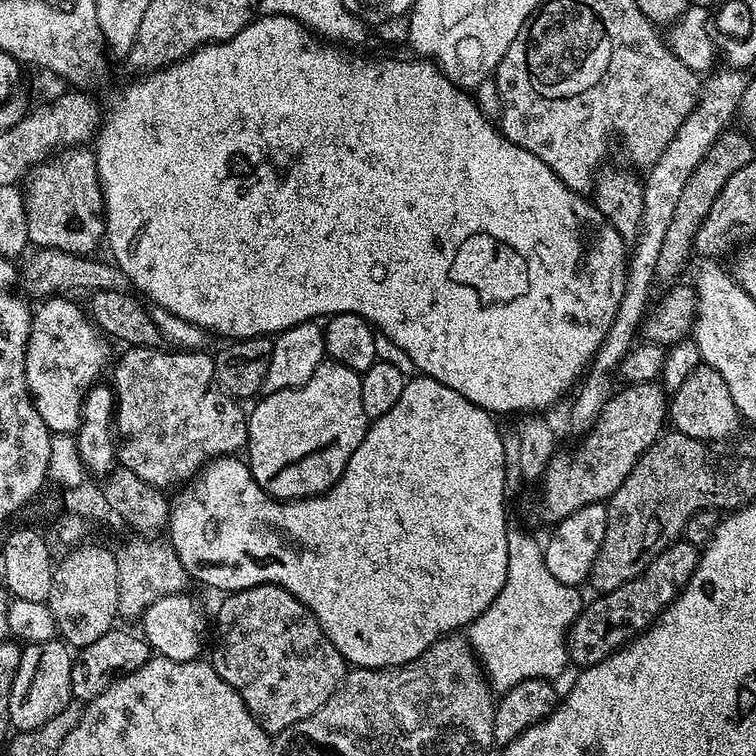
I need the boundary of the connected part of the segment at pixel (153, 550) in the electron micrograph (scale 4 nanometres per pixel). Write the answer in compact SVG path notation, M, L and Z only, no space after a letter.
M132 538L115 549L118 562L119 615L140 618L156 600L166 595L183 593L190 584L188 571L182 566L171 543L160 538Z

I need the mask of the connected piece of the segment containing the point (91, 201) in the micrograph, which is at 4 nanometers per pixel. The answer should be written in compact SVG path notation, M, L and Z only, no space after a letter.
M91 147L62 148L28 171L22 184L26 230L36 248L53 248L91 257L104 234L104 195L100 189L96 154Z

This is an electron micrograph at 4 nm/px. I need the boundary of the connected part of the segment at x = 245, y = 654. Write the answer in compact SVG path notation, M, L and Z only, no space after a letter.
M259 584L253 588L244 588L241 592L225 595L221 600L224 601L221 602L220 609L216 612L216 645L212 648L212 656L210 655L210 663L214 666L214 670L218 670L221 678L230 686L234 686L234 690L238 690L242 702L246 702L250 714L264 727L265 732L275 734L294 726L294 722L302 722L302 718L310 718L310 714L314 714L314 710L318 710L318 706L322 706L326 702L326 698L330 698L330 694L334 694L334 690L343 682L346 675L344 656L336 649L334 642L330 642L330 638L322 630L318 618L314 618L312 611L294 594L290 594L277 584Z

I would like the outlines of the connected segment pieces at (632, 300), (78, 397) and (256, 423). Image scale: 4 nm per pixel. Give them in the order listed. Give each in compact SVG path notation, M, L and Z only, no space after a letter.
M728 66L722 68L721 72L713 71L703 81L700 98L696 101L694 110L688 115L686 122L682 122L670 146L662 150L662 158L658 158L658 162L654 162L652 167L647 169L645 176L648 177L643 177L644 205L640 231L636 233L635 241L630 248L630 255L627 257L628 270L624 273L624 297L622 302L618 302L618 314L614 314L614 322L610 330L606 330L606 338L602 346L593 356L592 363L588 365L586 375L579 385L580 393L577 394L576 401L572 404L572 428L576 434L583 434L592 427L602 406L608 401L608 397L613 395L612 376L614 380L622 358L634 346L634 341L637 339L635 336L638 336L641 331L643 319L650 306L648 294L652 290L652 283L657 283L658 280L656 275L658 254L662 254L662 242L666 238L670 218L674 218L674 206L678 206L682 186L686 186L686 178L694 174L694 166L698 166L698 162L706 158L710 146L714 146L720 133L729 127L728 119L732 114L734 116L737 113L740 100L744 97L744 91L750 79L749 75L744 72L735 72Z
M64 294L47 297L44 304L32 313L30 338L26 346L26 386L32 396L42 422L46 422L48 431L75 433L80 425L81 413L85 411L84 395L92 388L92 383L100 376L100 371L108 364L108 344L103 332L92 323L91 319L78 305Z
M325 359L314 370L310 382L297 388L287 388L261 395L255 401L248 417L248 442L246 463L252 471L254 482L275 500L305 500L307 496L321 496L346 470L350 454L358 450L362 438L368 433L370 423L366 410L362 410L361 373L350 370L336 361Z

